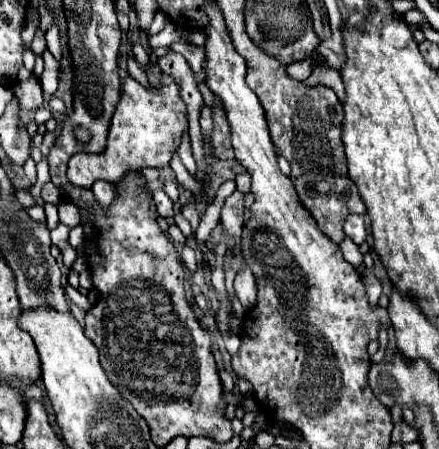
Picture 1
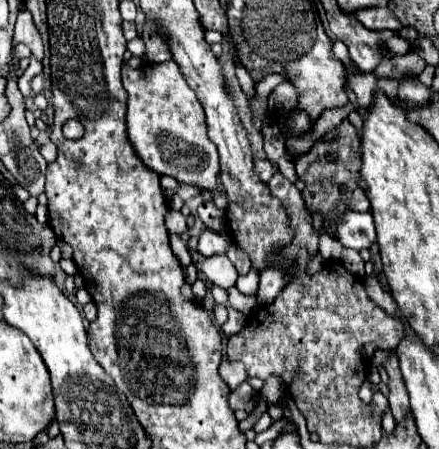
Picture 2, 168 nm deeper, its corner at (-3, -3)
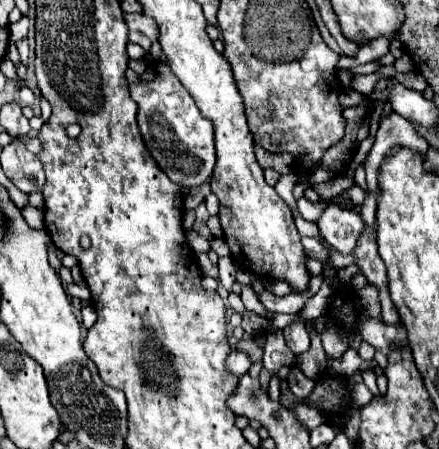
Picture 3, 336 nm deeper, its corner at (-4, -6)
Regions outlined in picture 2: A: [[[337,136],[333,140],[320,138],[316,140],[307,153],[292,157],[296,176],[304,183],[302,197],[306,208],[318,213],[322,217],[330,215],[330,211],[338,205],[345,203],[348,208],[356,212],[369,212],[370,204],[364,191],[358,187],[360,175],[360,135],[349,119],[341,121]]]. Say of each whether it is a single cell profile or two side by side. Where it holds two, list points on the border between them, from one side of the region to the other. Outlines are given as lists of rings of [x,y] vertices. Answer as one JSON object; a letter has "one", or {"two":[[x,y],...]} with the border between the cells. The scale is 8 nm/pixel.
{"A":"one"}

